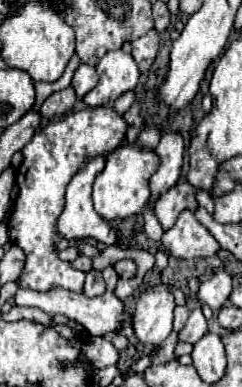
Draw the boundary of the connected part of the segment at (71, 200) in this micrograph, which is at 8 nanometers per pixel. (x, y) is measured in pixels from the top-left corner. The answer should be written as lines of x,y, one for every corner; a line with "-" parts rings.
98,156
98,158
92,158
74,178
72,182
68,184
68,190
66,190
66,206
62,210
62,214
58,216
58,222
56,222
56,230
58,230
58,236
62,240
82,240
82,238
92,238
96,242
102,242
102,244
116,244
118,242
118,234
114,230
110,230
110,226
96,214
96,210
92,208
92,202
90,202
90,192
92,192
92,182
96,178
96,174
104,168
104,156

